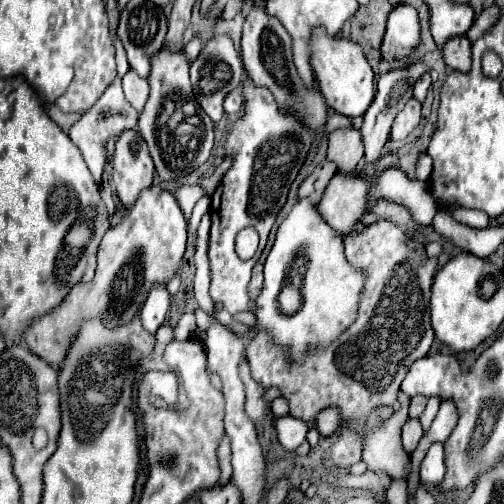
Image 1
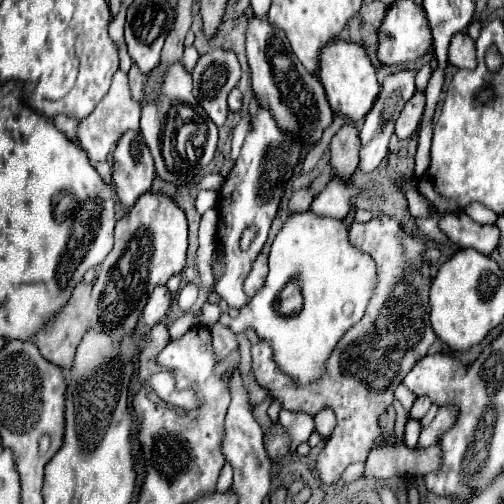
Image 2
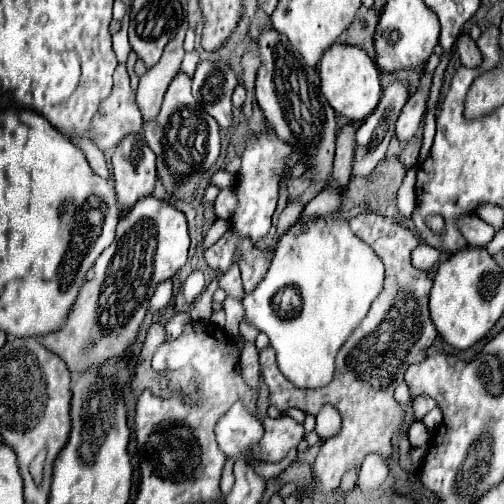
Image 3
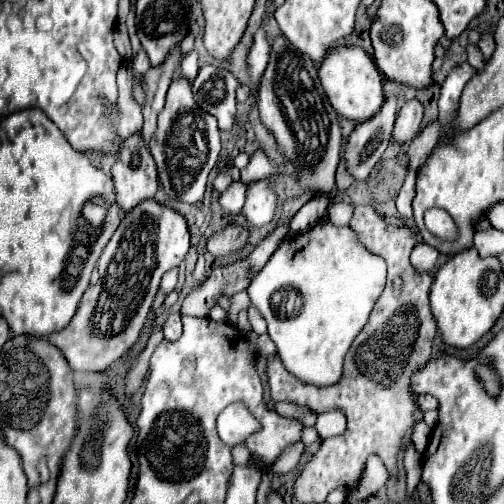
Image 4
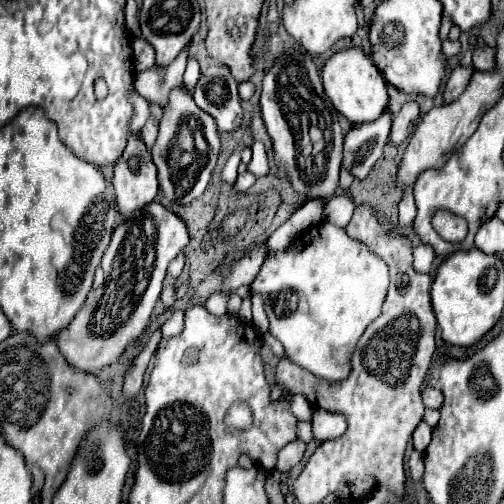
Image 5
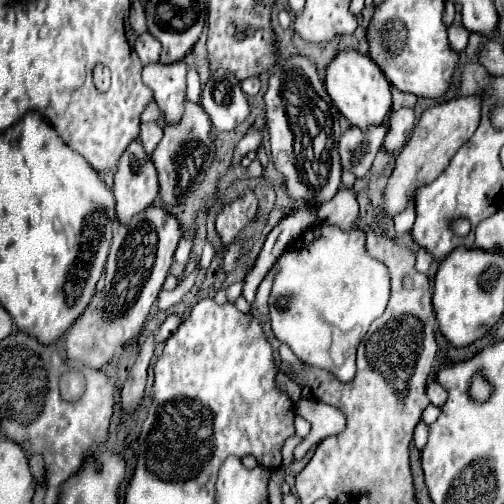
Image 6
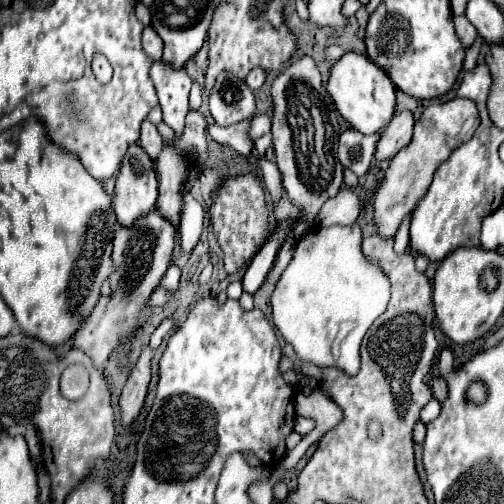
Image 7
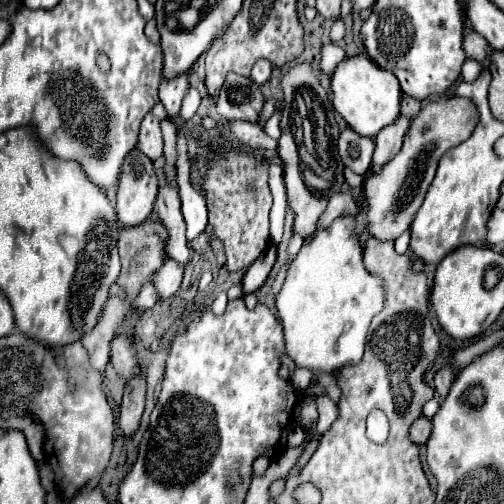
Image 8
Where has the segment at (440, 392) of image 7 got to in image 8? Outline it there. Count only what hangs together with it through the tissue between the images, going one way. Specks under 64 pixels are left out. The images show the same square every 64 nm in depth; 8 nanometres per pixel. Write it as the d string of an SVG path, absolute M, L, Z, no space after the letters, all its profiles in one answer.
M442 368L436 376L434 376L434 386L436 386L436 394L440 398L446 398L450 386L452 386L452 380L454 380L454 370L452 368Z

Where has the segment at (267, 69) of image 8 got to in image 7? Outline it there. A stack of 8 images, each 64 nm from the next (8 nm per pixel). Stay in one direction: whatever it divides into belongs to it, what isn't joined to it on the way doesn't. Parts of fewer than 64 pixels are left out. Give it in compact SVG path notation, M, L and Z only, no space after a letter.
M252 70L244 82L246 82L246 86L250 90L258 90L264 84L264 78L266 78L266 72L264 70Z

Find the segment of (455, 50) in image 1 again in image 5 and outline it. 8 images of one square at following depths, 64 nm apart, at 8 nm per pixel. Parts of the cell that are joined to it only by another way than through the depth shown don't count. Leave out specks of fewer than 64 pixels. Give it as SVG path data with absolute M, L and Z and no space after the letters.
M482 44L482 46L476 46L476 52L474 52L474 68L476 70L492 70L495 68L495 47L486 46L486 44Z

